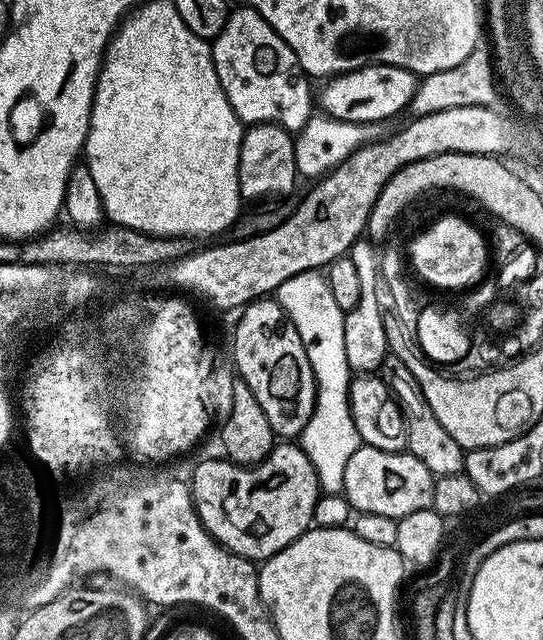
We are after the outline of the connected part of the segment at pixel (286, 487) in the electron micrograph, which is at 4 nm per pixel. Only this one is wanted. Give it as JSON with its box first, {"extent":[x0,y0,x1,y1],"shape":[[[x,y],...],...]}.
{"extent":[191,443,322,562],"shape":[[[278,443],[266,460],[252,466],[235,464],[228,458],[220,459],[205,460],[194,470],[191,491],[203,526],[227,551],[254,562],[264,562],[309,531],[313,512],[317,509],[317,497],[322,495],[321,484],[311,458],[296,443]]]}

